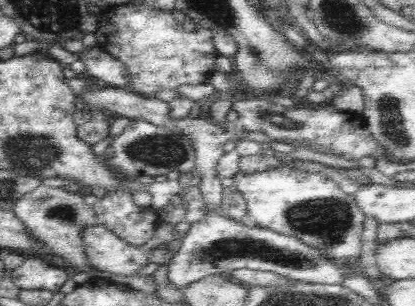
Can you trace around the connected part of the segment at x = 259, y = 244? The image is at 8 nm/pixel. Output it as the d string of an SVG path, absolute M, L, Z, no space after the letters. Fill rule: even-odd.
M208 209L205 220L193 223L181 247L168 266L171 284L183 289L187 284L201 280L209 274L227 274L229 271L250 268L263 272L276 272L311 284L337 284L343 278L341 265L321 255L319 249L303 244L299 237L285 236L263 227L249 227L239 221L227 219Z

